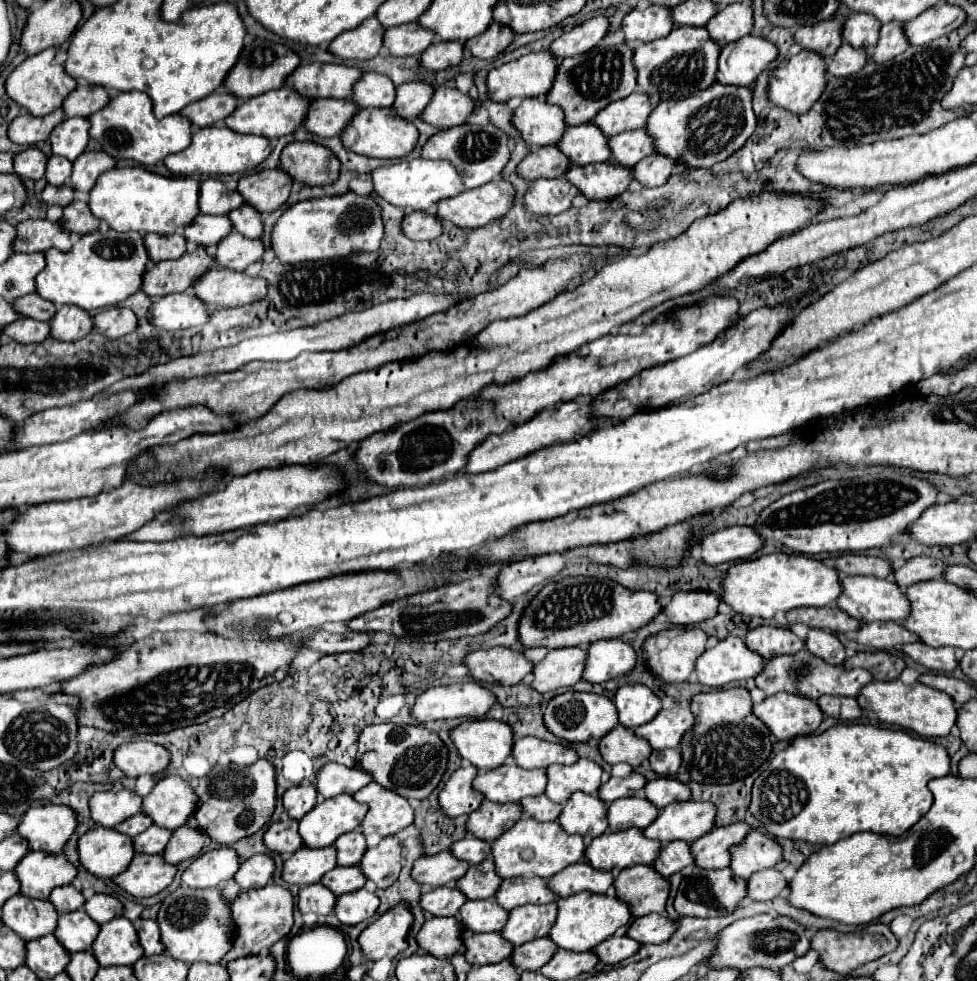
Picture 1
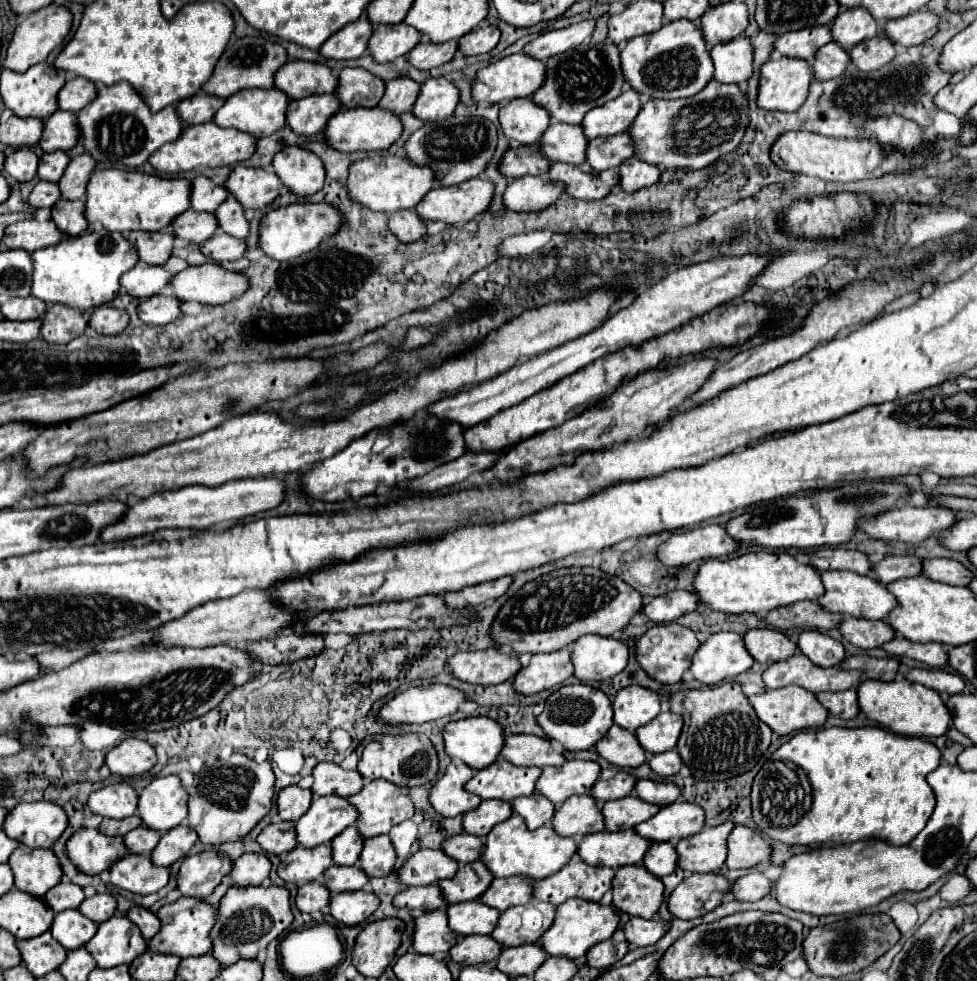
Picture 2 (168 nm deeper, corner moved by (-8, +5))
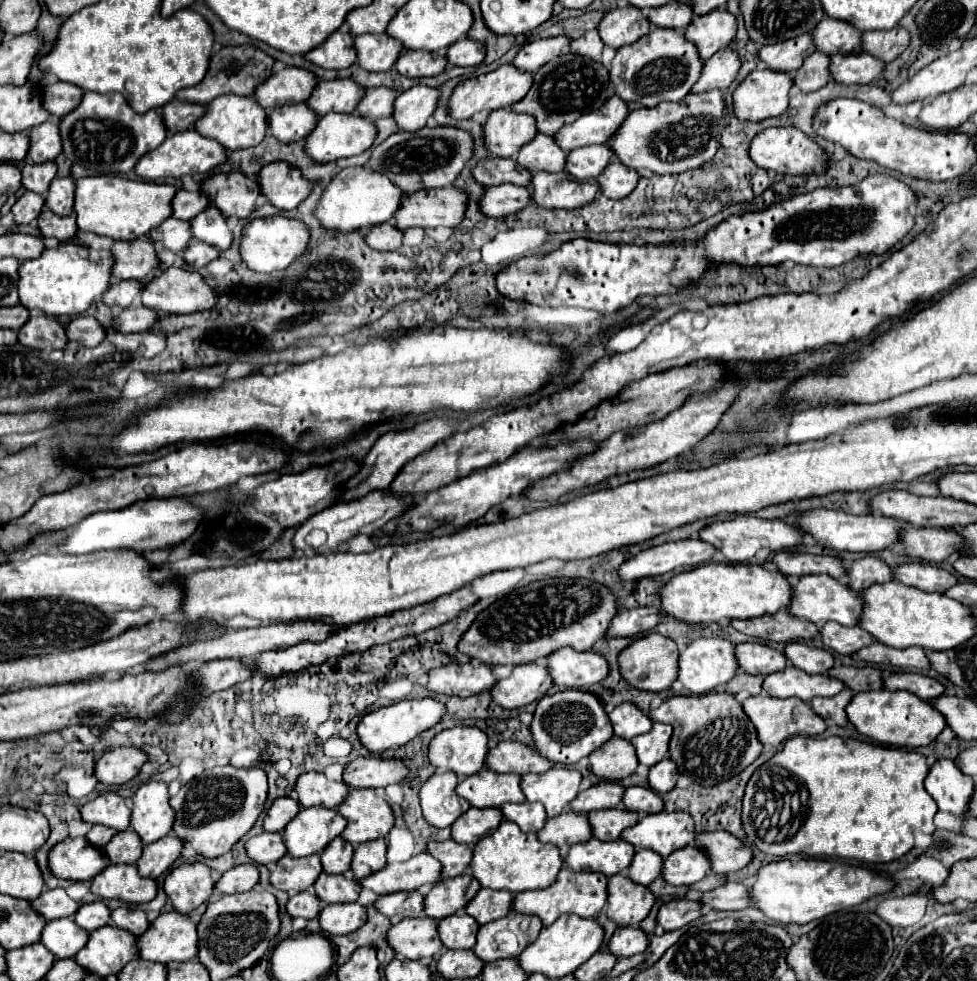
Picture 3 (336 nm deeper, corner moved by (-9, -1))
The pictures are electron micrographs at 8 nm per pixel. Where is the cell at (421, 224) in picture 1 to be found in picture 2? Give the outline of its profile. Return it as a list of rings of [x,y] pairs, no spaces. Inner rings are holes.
[[[413,211],[389,213],[387,227],[403,243],[413,243],[413,241],[425,237],[425,223]]]

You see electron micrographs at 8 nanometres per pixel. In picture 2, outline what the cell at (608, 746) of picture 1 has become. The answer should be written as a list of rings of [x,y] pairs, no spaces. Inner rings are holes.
[[[613,725],[607,735],[595,743],[597,753],[617,767],[639,767],[645,761],[645,749],[639,747],[639,741],[633,733]]]

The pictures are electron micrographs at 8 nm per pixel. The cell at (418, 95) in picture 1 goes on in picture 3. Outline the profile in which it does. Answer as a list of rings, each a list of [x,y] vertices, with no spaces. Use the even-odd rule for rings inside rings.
[[[390,87],[366,89],[366,95],[358,105],[358,113],[372,121],[382,119],[382,117],[392,117],[396,97],[398,97],[398,91],[394,91]]]

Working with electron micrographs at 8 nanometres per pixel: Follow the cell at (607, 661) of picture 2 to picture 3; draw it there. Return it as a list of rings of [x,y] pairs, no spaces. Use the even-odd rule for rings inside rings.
[[[564,647],[548,657],[548,669],[556,685],[580,689],[606,679],[610,665],[594,651],[574,651]]]

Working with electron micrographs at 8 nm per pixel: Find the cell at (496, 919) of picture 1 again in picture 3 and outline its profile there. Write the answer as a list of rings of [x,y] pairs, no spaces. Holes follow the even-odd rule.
[[[454,913],[438,923],[438,935],[446,949],[472,949],[476,943],[478,933],[476,919],[470,919],[470,915]]]

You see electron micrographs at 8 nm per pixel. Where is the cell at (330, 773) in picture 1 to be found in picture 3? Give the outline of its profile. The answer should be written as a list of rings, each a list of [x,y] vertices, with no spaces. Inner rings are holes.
[[[304,773],[298,777],[296,781],[296,789],[298,789],[298,803],[302,807],[330,807],[336,809],[346,795],[350,793],[350,787],[346,783],[336,783],[326,779],[324,773]]]

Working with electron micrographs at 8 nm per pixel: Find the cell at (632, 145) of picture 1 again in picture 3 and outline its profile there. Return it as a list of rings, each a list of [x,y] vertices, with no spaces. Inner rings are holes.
[[[590,145],[570,151],[566,171],[574,179],[596,179],[606,165],[614,159],[614,151],[608,145]]]

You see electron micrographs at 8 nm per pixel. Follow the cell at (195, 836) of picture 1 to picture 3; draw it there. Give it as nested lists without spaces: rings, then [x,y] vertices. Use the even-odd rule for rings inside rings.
[[[166,835],[166,837],[146,845],[142,857],[138,859],[140,875],[158,879],[174,865],[174,861],[180,857],[182,849],[184,849],[184,843],[174,835]]]

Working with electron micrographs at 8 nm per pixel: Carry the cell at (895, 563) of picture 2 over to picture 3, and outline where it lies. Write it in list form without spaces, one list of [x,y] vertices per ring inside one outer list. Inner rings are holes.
[[[864,557],[854,561],[854,565],[848,569],[848,577],[850,577],[850,587],[858,593],[866,591],[868,587],[872,587],[874,583],[886,583],[894,579],[894,569],[884,563],[878,557]]]

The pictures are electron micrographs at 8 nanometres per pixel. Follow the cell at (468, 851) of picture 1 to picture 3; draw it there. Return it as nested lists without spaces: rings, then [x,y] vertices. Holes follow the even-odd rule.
[[[454,839],[440,841],[440,843],[428,843],[428,853],[436,857],[442,863],[442,877],[456,877],[468,871],[472,847],[456,843]]]

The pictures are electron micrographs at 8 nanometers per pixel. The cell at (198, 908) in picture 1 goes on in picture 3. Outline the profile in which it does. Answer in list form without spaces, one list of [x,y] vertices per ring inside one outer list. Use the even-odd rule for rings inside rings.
[[[178,911],[160,913],[150,929],[138,937],[138,953],[144,961],[190,961],[198,955],[198,931],[190,915]]]

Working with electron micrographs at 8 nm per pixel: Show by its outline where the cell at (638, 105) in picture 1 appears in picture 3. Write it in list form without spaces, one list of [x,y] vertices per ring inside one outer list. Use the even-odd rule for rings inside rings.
[[[612,95],[600,109],[582,115],[582,119],[570,123],[568,127],[562,127],[554,135],[554,139],[564,151],[572,151],[596,143],[608,143],[610,135],[618,131],[618,127],[624,123],[628,113],[630,113],[628,103]]]

